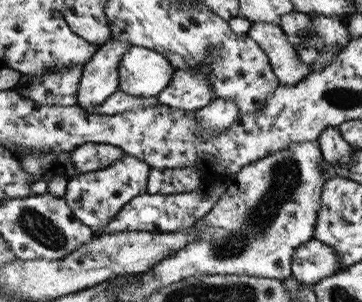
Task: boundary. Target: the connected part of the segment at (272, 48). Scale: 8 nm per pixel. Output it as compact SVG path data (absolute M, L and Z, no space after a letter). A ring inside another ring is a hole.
M254 22L247 35L267 52L280 85L296 84L311 73L312 67L298 57L296 45L290 42L280 25Z

